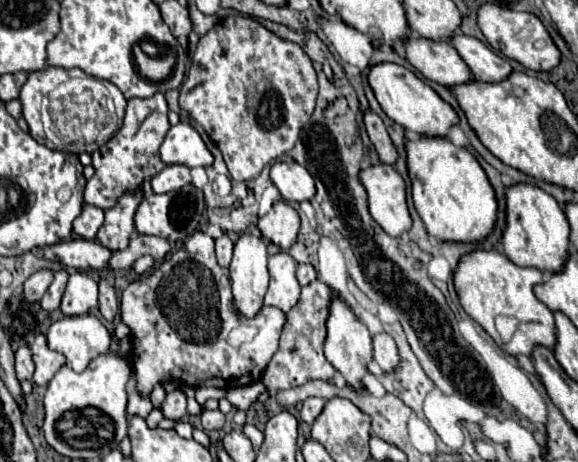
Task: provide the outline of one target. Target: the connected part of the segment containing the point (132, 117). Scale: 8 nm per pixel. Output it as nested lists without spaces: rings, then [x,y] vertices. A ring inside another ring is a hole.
[[[155,93],[151,99],[129,99],[121,129],[109,139],[107,145],[91,155],[95,175],[85,185],[85,203],[107,211],[115,207],[121,195],[125,195],[127,191],[135,193],[141,189],[143,181],[153,179],[165,167],[159,157],[159,145],[163,143],[167,129],[167,101],[161,93]]]

